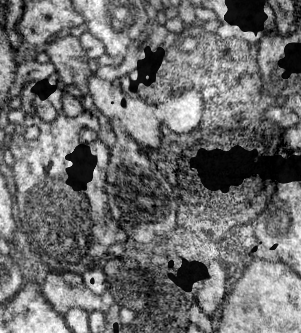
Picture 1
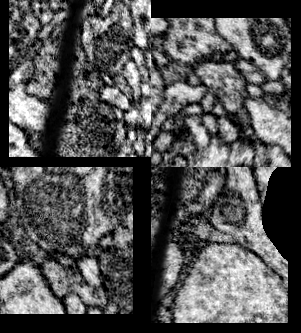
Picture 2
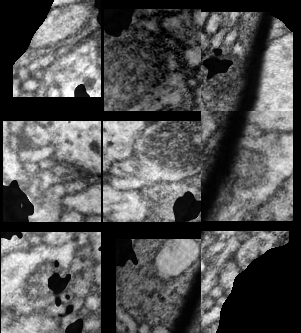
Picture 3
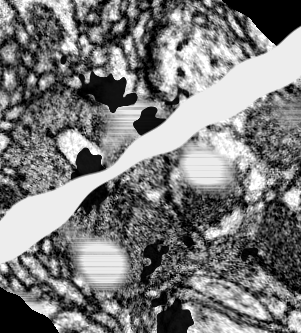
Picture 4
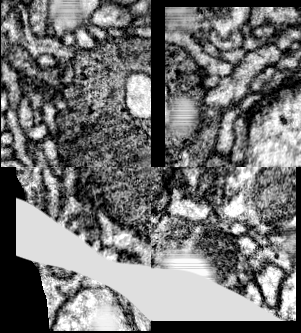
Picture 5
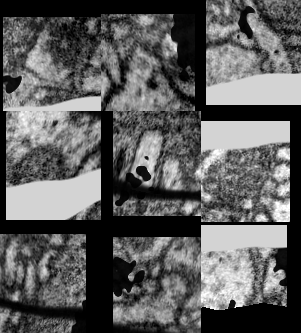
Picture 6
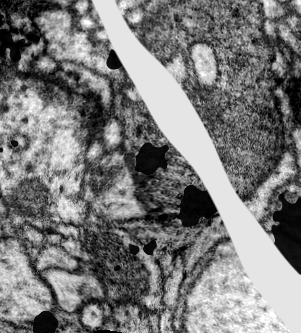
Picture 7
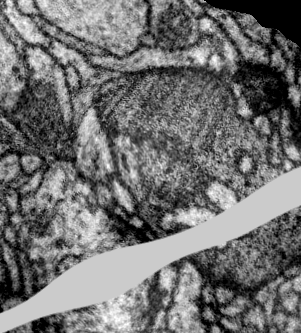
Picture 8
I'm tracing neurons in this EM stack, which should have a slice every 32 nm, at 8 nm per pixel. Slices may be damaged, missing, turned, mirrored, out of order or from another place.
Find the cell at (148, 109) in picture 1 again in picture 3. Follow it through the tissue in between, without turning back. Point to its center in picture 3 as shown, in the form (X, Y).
(120, 205)

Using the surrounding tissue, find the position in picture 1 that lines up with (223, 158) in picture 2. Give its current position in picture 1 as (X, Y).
(71, 126)

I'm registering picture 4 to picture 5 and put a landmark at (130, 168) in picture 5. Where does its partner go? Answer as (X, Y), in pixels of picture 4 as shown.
(129, 246)

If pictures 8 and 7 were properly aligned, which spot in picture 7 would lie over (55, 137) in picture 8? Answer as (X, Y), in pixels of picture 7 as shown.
(100, 237)

